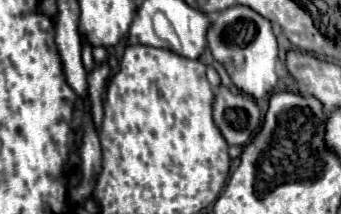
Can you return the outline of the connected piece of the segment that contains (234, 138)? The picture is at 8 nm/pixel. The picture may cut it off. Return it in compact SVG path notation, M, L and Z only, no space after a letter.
M224 84L214 90L212 118L230 146L246 146L260 128L260 110L254 98L248 94L234 94Z

